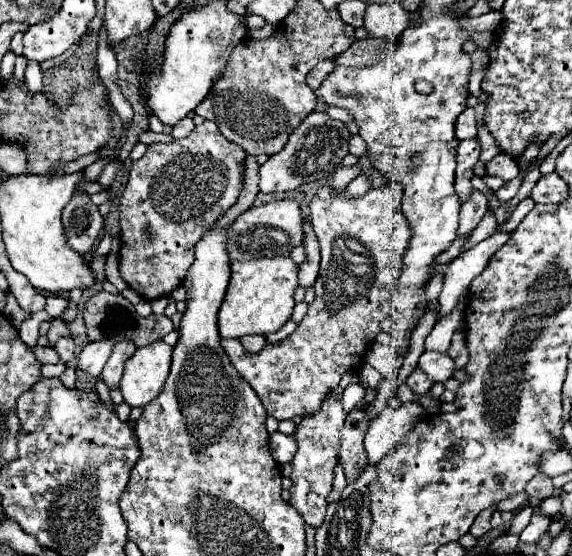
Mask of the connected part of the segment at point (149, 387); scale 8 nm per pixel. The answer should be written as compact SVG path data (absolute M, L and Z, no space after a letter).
M157 341L137 349L125 363L119 389L129 407L145 407L161 393L171 367L171 351L173 347L165 341Z

